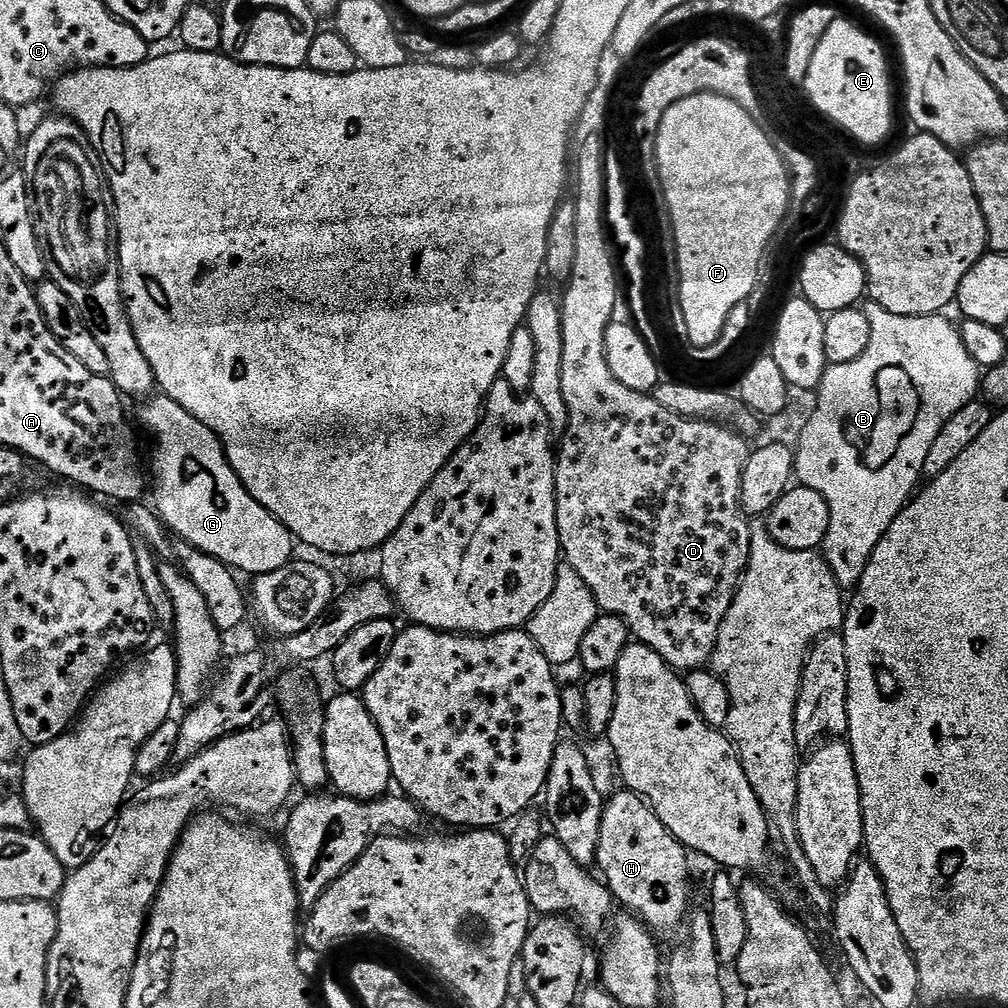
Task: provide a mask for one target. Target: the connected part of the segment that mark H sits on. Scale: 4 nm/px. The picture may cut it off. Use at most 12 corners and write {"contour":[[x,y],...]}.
{"contour":[[607,797],[595,867],[657,937],[689,919],[688,849],[642,797]]}

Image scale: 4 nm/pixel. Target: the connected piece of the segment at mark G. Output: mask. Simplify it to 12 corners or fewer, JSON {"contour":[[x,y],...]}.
{"contour":[[169,396],[155,511],[185,544],[255,578],[292,532],[246,490],[220,440]]}

